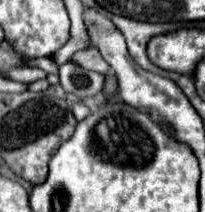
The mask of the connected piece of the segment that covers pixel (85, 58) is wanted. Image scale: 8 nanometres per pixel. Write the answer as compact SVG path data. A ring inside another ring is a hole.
M87 48L87 50L79 50L69 58L73 64L85 68L85 70L95 70L99 74L107 74L111 68L109 64L105 64L105 60L101 58L97 48Z

